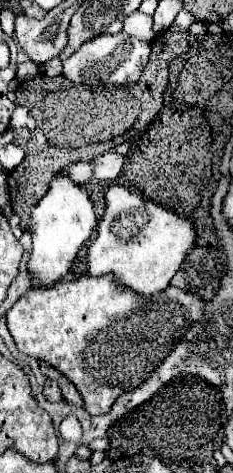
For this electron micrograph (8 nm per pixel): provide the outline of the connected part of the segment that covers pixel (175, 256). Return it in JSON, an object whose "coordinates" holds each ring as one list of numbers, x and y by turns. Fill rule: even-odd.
{"coordinates":[[112,184,104,190,106,212,96,228,96,238,86,252,84,276,114,274,114,282,134,290,140,296,154,296,168,288,172,276,178,272,186,252,194,246,196,232,192,224,168,212,162,204,146,200,140,194]]}

